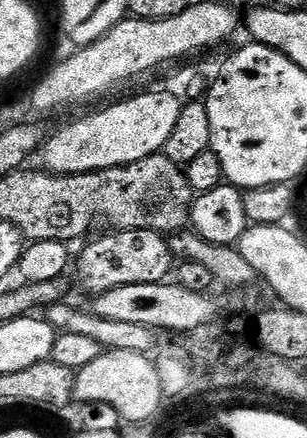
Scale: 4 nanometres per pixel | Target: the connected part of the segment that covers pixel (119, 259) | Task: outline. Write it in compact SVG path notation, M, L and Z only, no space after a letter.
M124 229L111 231L106 235L99 235L96 241L88 240L80 253L73 261L73 273L79 280L79 285L90 295L108 293L121 287L133 287L134 285L154 285L162 282L167 272L172 272L172 250L163 241L160 234L153 231L141 231L140 229Z

